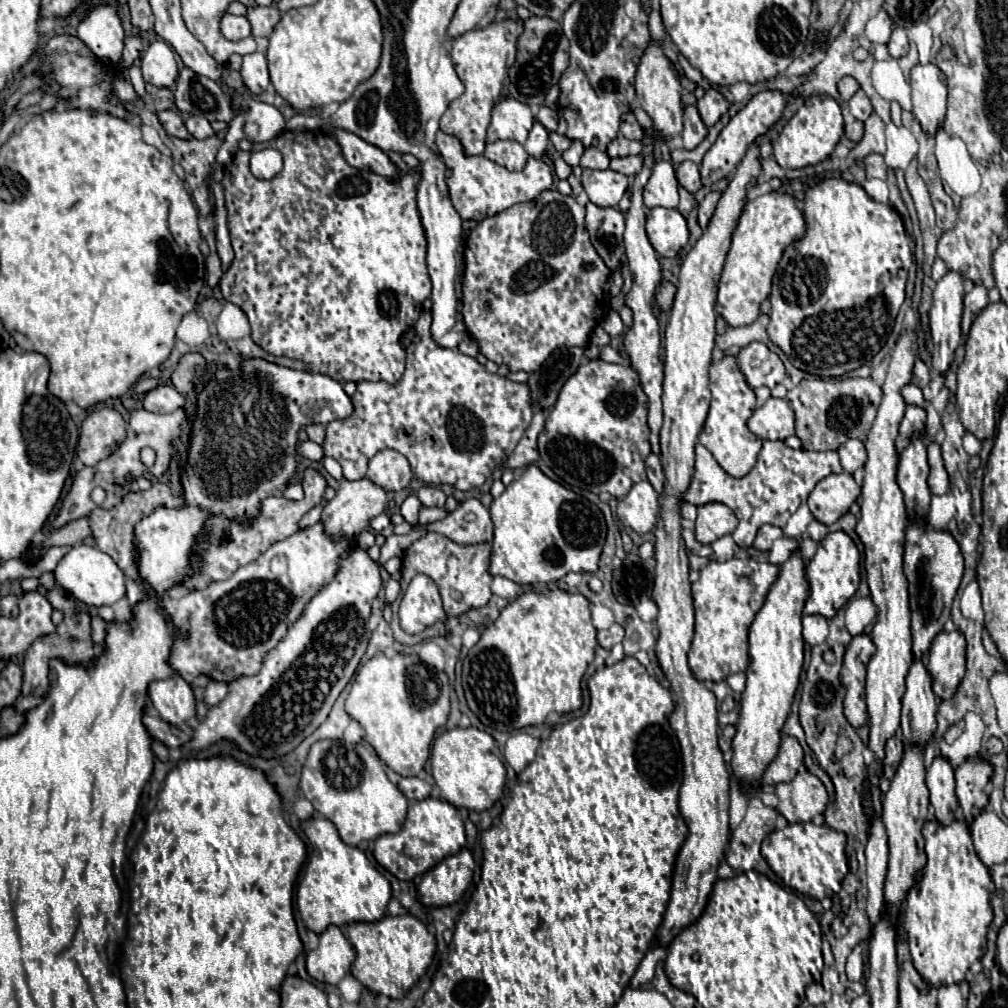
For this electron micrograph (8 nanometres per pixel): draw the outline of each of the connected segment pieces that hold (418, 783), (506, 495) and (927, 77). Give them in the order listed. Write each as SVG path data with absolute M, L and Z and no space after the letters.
M403 777L398 788L406 794L406 798L410 802L416 802L420 798L428 798L430 792L432 792L432 786L418 777Z
M530 464L518 480L510 482L506 490L498 498L493 499L490 514L494 524L490 562L492 576L504 576L518 584L546 584L564 578L568 572L596 572L606 538L604 514L590 500L586 500L586 508L578 504L578 496L572 490L550 480L538 466Z
M918 64L910 72L912 114L924 126L924 134L934 136L936 126L944 124L946 114L946 78L934 64Z

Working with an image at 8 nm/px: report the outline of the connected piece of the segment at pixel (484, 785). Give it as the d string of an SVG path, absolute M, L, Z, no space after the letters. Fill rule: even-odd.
M474 726L470 728L454 728L440 734L432 746L432 776L436 786L440 788L440 798L452 802L456 808L468 810L488 810L504 790L506 768L498 758L498 746L494 738Z

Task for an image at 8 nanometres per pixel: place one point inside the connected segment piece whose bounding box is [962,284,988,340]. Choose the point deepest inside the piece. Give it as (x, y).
(974, 301)

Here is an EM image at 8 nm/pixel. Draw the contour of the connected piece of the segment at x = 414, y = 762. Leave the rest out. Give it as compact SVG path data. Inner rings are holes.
M374 656L356 672L346 698L346 712L362 724L366 732L364 740L376 750L388 768L400 776L418 776L430 756L430 744L436 730L448 722L448 676L424 664L418 656Z

